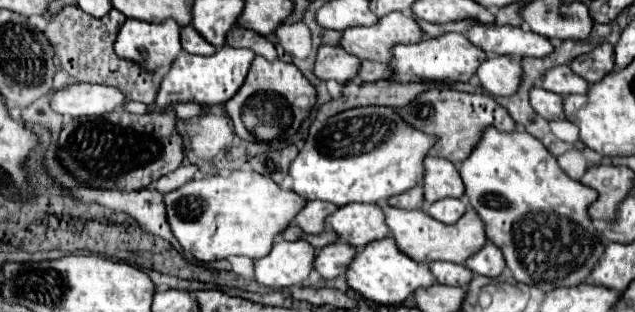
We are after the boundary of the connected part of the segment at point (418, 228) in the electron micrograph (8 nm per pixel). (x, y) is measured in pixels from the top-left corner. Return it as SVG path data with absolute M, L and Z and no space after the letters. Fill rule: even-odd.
M415 185L413 189L399 193L387 201L389 205L381 205L385 213L385 223L389 225L391 237L395 239L397 247L409 255L417 263L431 263L431 261L453 261L453 263L465 263L469 255L473 255L477 249L485 245L485 229L481 227L481 219L477 219L477 213L473 209L467 209L467 213L453 225L439 223L431 219L425 211L407 211L407 209L423 209L423 187Z

